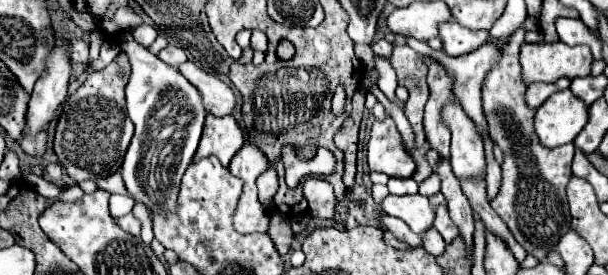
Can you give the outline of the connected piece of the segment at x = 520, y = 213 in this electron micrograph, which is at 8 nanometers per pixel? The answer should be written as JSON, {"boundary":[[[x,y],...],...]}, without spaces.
{"boundary":[[[519,27],[509,41],[501,47],[501,59],[489,69],[483,79],[481,99],[483,111],[489,123],[489,135],[495,145],[501,147],[505,161],[503,181],[499,195],[491,201],[495,213],[505,221],[517,243],[525,247],[527,253],[537,259],[545,259],[545,253],[553,249],[563,233],[569,231],[569,205],[565,201],[565,187],[571,175],[573,161],[573,143],[561,145],[557,149],[545,149],[533,129],[535,111],[525,105],[525,83],[521,81],[521,65],[519,65],[519,47],[523,43],[525,29]]]}

